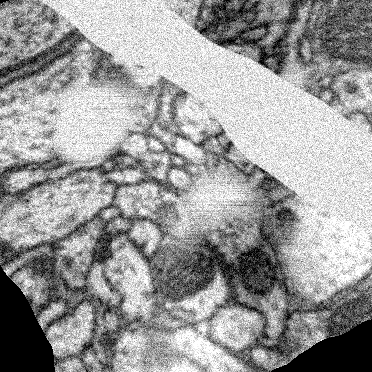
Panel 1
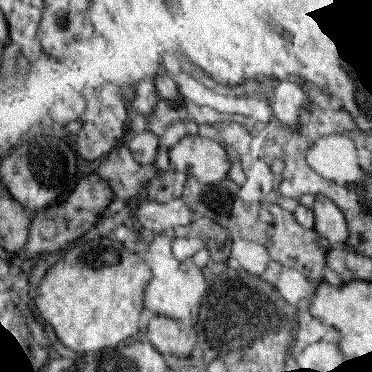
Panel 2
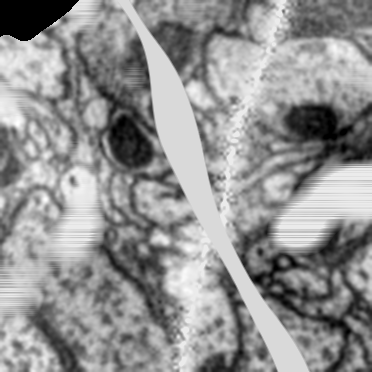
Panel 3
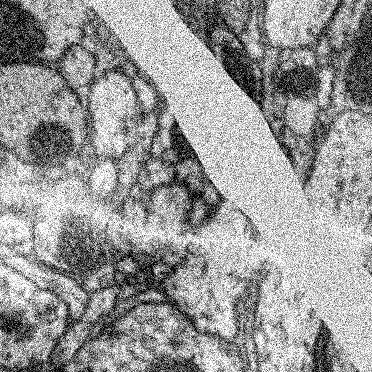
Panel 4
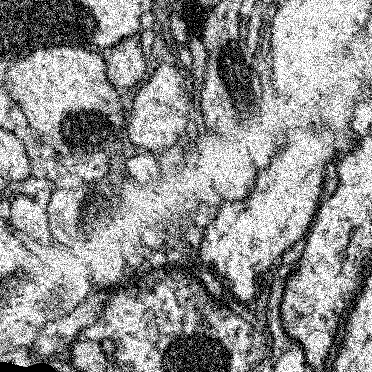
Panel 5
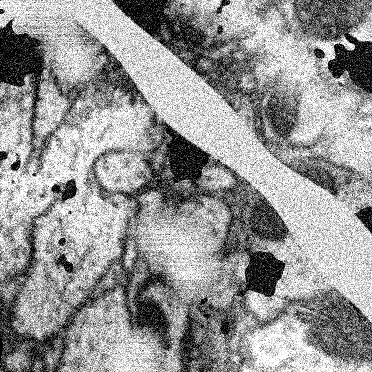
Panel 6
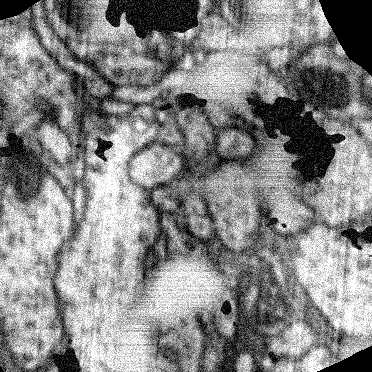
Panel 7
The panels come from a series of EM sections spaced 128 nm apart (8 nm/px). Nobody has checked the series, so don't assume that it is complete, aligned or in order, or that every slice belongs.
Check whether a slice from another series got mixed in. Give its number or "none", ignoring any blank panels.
none

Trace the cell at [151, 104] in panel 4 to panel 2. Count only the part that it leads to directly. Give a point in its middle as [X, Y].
[183, 247]

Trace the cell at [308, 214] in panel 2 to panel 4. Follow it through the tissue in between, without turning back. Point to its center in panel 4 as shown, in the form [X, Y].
[324, 52]

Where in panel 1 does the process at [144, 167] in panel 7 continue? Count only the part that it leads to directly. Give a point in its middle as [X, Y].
[195, 115]

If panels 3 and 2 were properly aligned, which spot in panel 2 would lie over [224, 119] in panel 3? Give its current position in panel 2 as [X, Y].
[174, 229]

